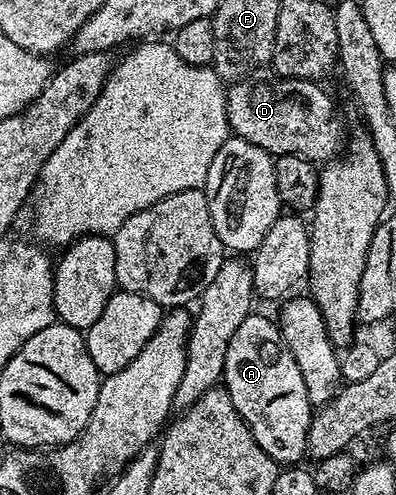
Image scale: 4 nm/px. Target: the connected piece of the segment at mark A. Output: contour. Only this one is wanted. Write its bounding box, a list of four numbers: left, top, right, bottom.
[221,315,313,467]

